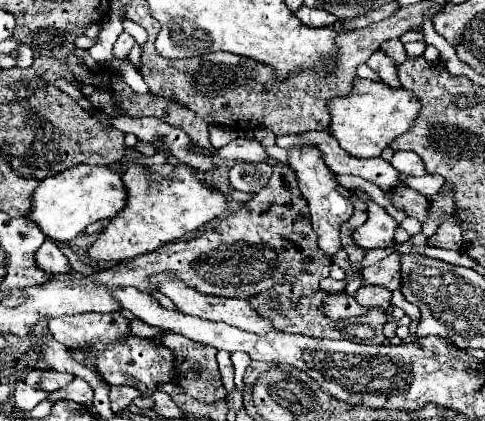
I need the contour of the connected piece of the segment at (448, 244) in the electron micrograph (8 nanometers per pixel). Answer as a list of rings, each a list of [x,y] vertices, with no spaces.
[[[445,217],[443,223],[439,225],[437,233],[433,237],[429,237],[431,247],[455,249],[455,251],[461,249],[461,241],[463,241],[463,235],[461,235],[461,229],[453,217]]]

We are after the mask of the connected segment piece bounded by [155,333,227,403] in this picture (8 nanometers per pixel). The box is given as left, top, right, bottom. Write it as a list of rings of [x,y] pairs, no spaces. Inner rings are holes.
[[[173,333],[155,339],[161,339],[165,345],[169,345],[171,351],[177,353],[181,375],[179,381],[175,383],[181,385],[187,395],[203,403],[225,399],[227,391],[221,383],[215,347],[201,345],[183,335],[173,335]]]

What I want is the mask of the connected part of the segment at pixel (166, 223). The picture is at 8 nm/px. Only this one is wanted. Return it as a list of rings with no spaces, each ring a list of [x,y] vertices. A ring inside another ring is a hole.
[[[131,163],[123,175],[123,185],[127,187],[127,203],[123,211],[103,229],[99,239],[87,249],[93,261],[129,261],[137,255],[151,253],[165,243],[181,239],[185,233],[199,229],[211,219],[223,219],[229,215],[227,197],[213,191],[199,179],[199,171],[187,165],[175,167],[175,173],[149,183],[149,173],[145,165]]]

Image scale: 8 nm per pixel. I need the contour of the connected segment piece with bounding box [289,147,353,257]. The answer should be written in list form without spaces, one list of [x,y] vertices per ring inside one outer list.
[[[297,147],[289,151],[289,165],[295,169],[299,189],[311,209],[311,227],[317,233],[319,247],[333,257],[341,249],[341,239],[339,239],[339,229],[341,225],[353,215],[353,203],[349,199],[349,189],[341,187],[335,181],[335,175],[325,167],[319,149],[313,147]]]

